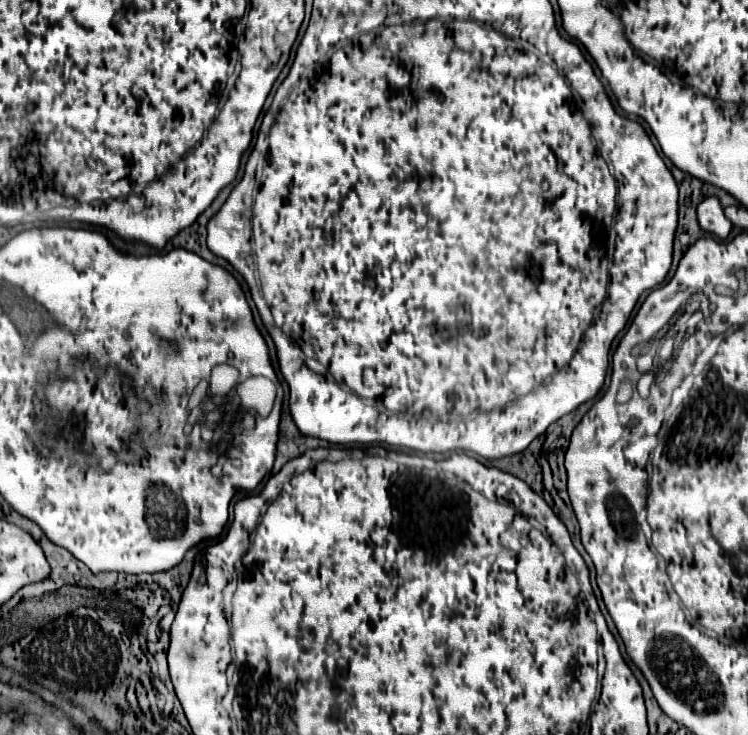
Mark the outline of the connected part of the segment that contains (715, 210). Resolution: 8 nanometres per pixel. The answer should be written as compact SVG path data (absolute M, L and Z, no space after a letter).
M715 196L705 198L697 206L697 220L699 220L699 226L705 232L711 232L721 240L725 240L729 236L729 232L731 232L731 222L725 218L723 208L721 208L721 204L719 204L719 200Z

